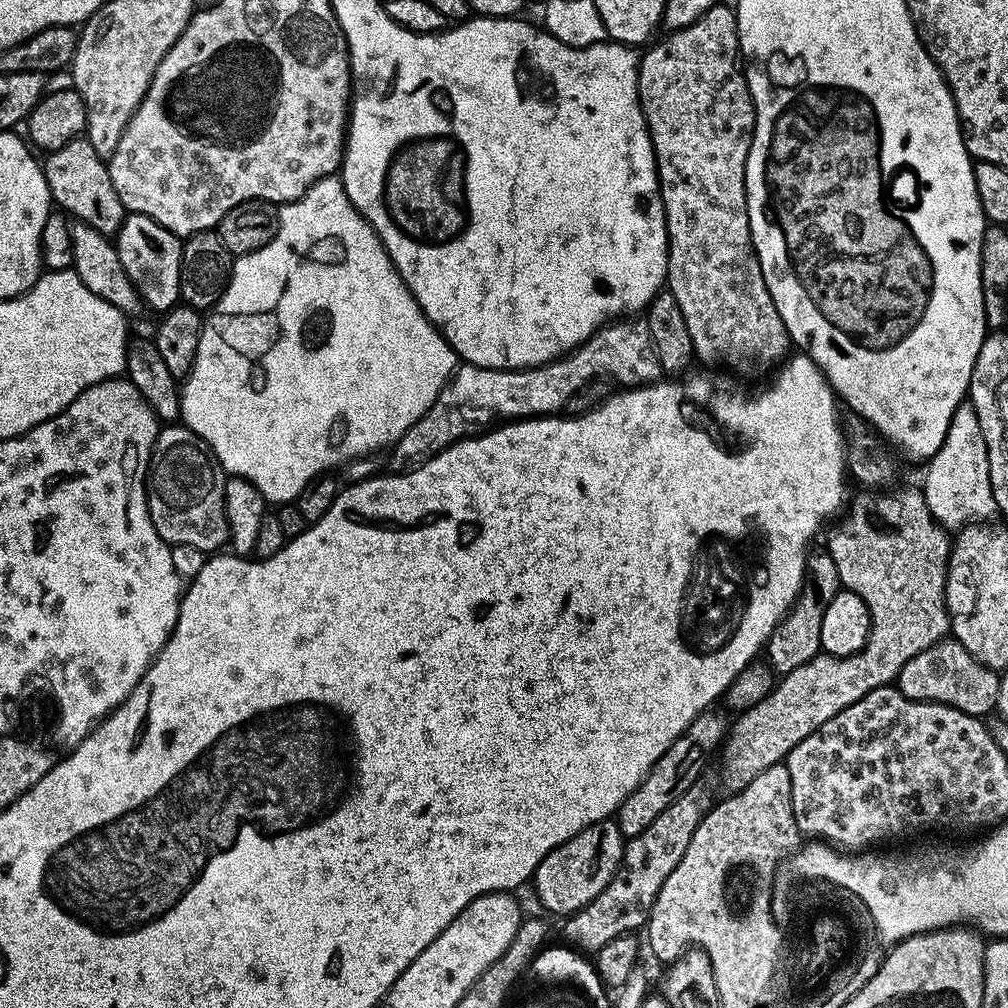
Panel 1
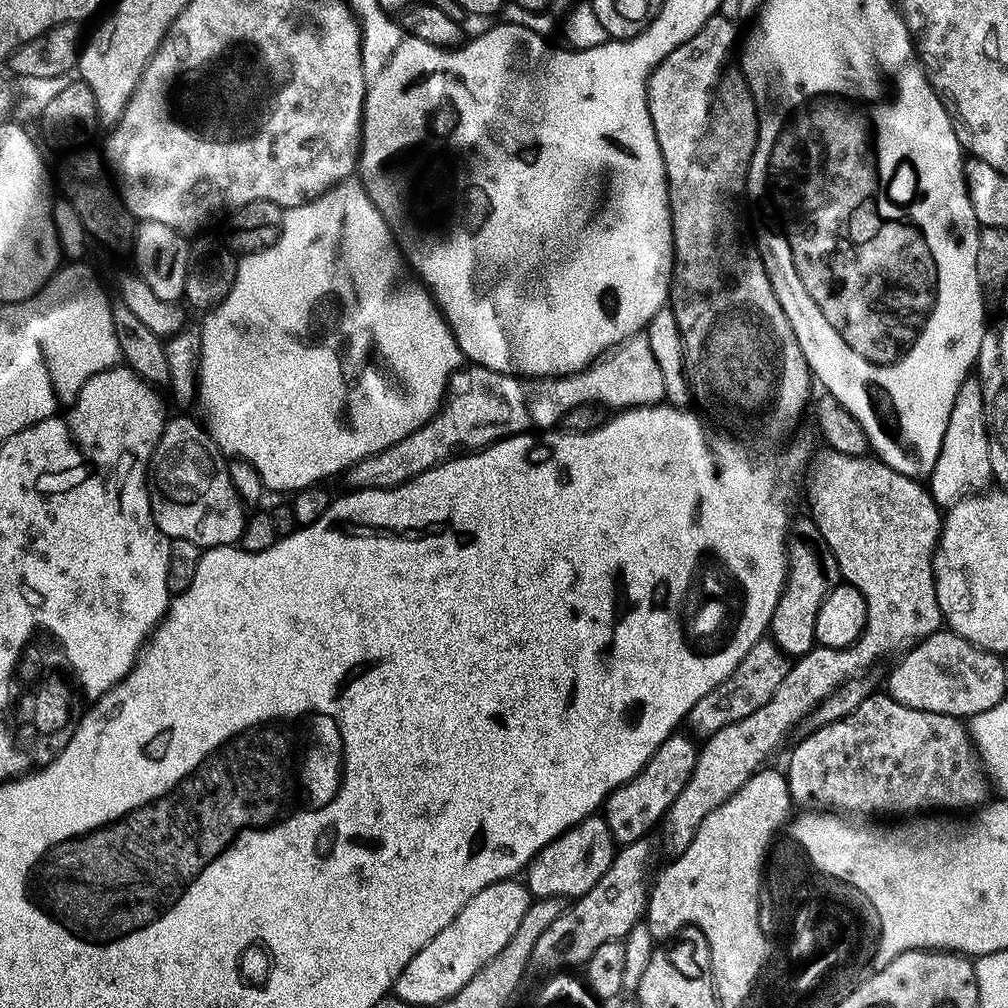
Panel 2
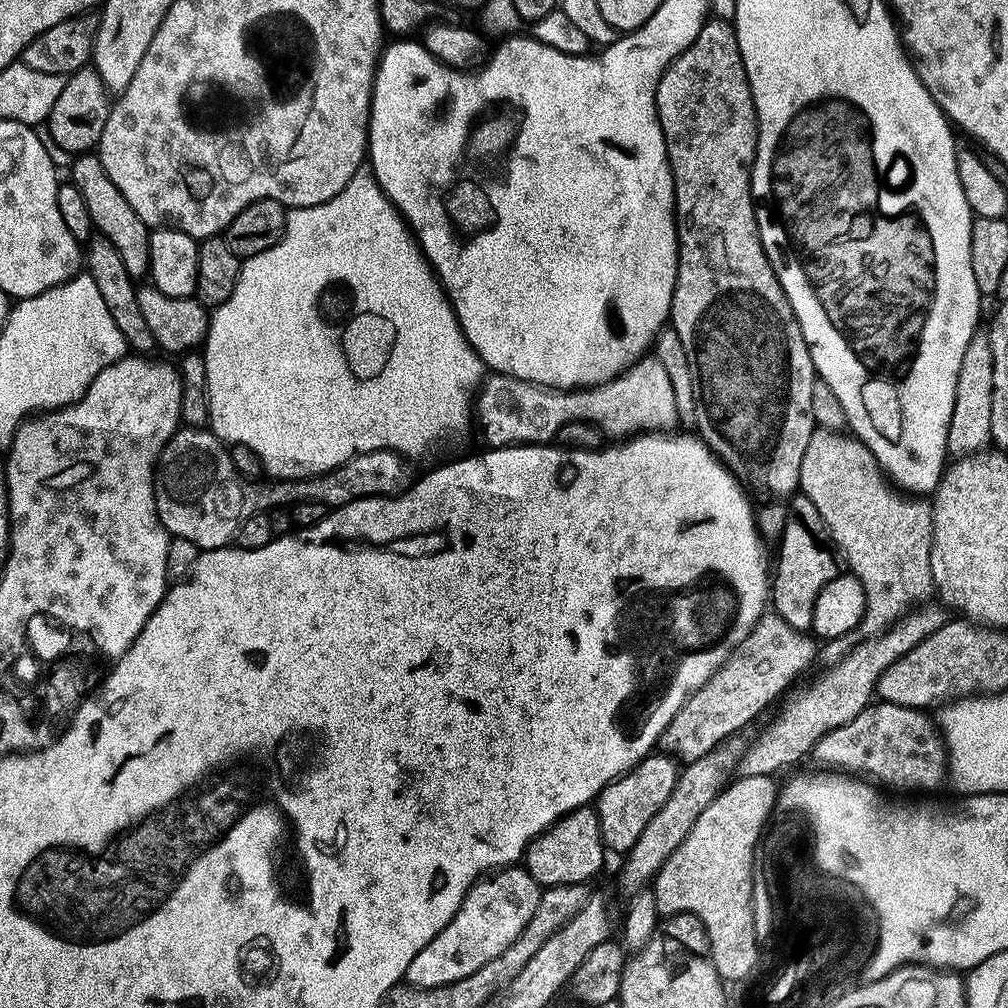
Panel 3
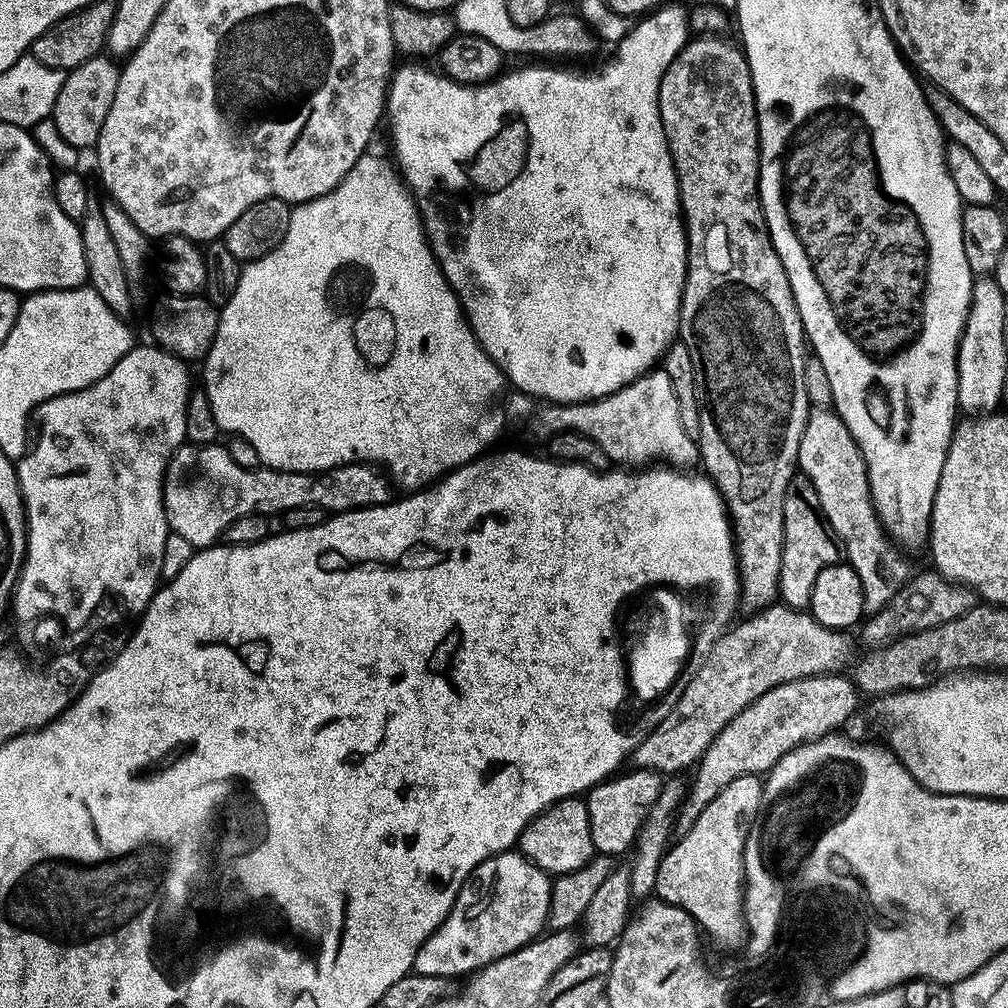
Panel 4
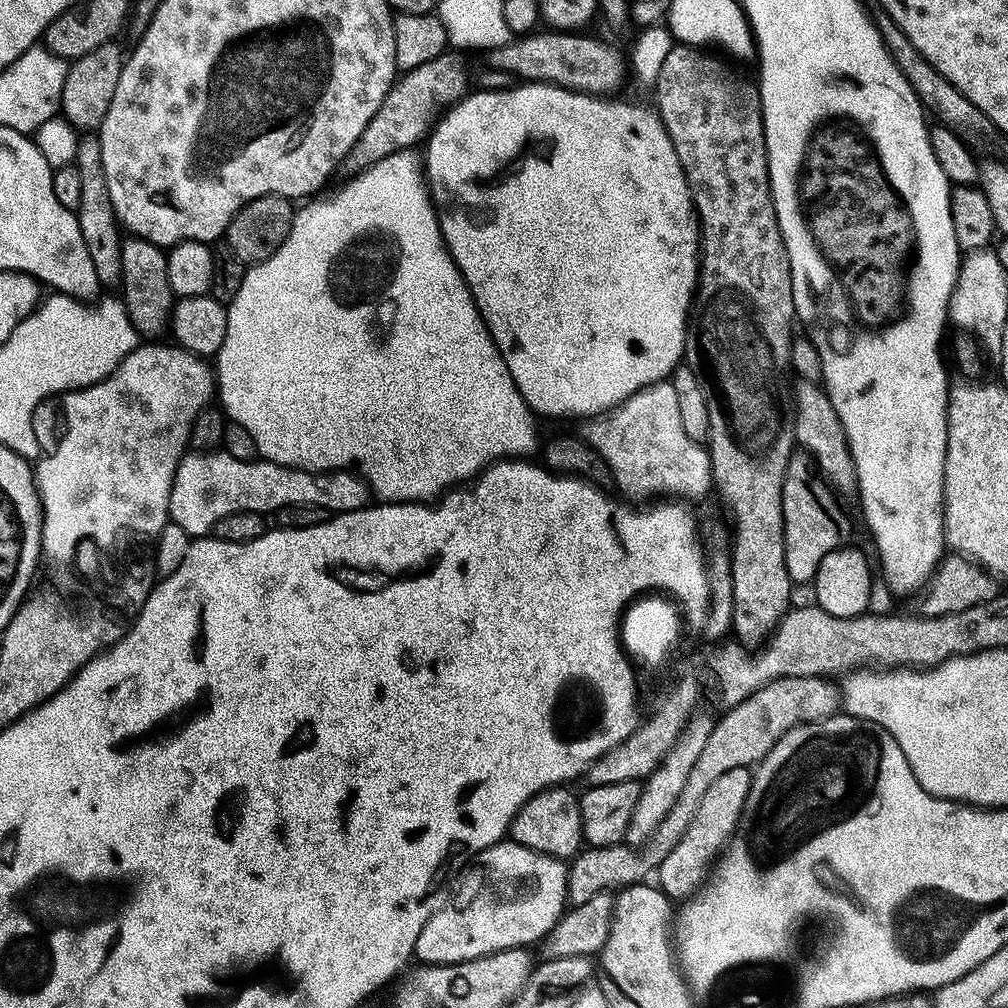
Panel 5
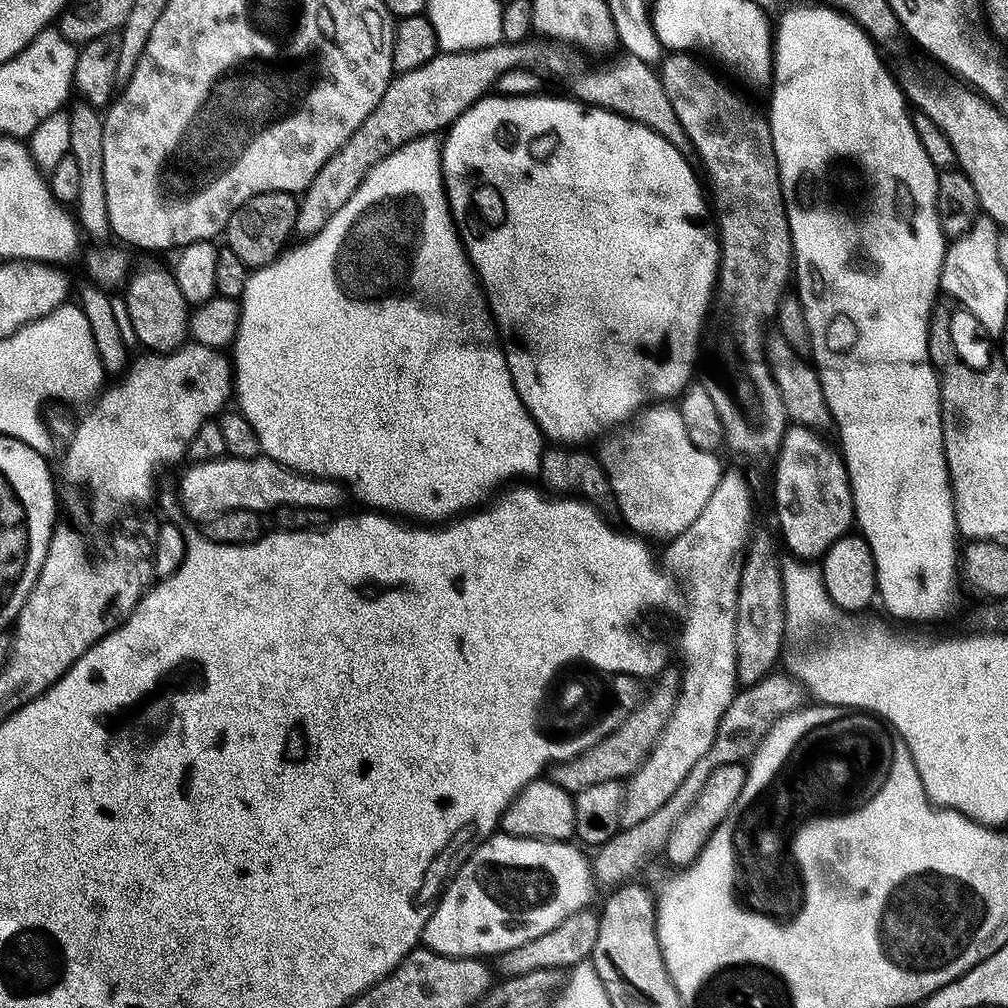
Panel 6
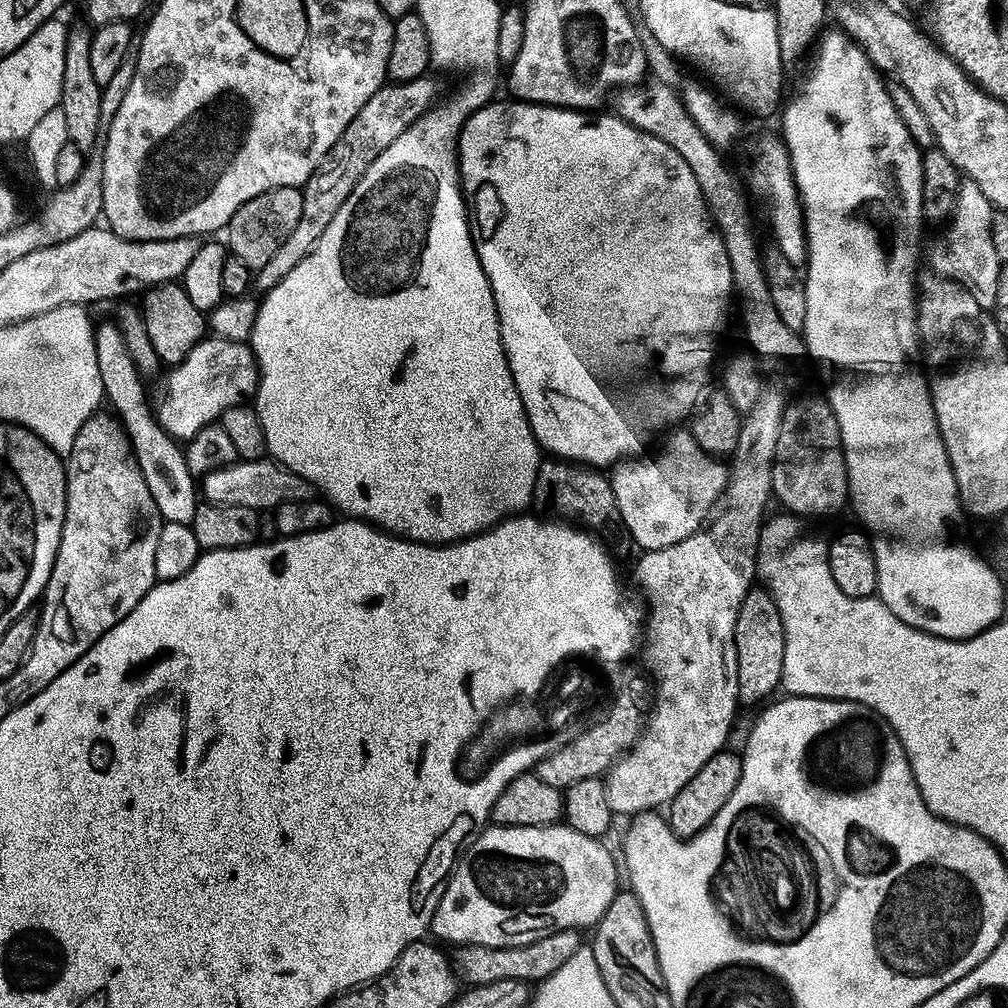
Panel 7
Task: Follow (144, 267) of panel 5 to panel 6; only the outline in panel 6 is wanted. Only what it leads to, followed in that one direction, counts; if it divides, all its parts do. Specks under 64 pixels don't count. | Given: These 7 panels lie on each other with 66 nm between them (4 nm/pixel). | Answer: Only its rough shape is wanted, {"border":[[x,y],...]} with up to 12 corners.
{"border":[[144,268],[122,302],[141,349],[185,347],[190,305],[175,275]]}

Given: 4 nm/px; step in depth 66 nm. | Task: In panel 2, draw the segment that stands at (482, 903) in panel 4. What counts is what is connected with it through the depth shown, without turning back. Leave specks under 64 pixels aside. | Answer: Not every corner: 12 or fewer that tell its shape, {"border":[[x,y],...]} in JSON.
{"border":[[527,883],[478,890],[402,970],[395,999],[439,1006],[514,938]]}

